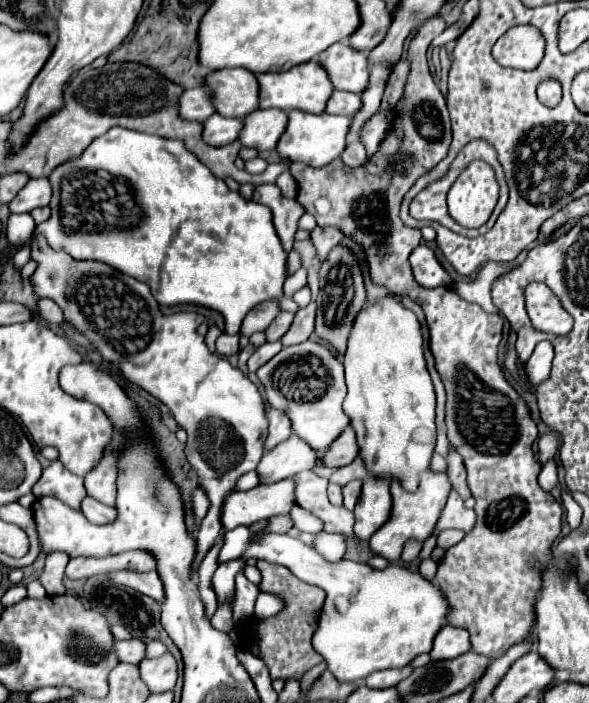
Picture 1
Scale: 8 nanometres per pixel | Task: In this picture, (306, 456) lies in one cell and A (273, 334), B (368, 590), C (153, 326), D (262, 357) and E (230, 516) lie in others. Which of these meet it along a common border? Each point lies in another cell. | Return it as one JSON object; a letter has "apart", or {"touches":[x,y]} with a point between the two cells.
{"A":"apart","B":"apart","C":{"touches":[259,460]},"D":"apart","E":{"touches":[275,481]}}

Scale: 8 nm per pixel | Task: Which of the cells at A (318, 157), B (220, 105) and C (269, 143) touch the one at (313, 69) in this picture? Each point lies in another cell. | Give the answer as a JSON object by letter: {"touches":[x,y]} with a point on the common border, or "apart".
{"A":{"touches":[305,111]},"B":{"touches":[258,91]},"C":{"touches":[272,108]}}

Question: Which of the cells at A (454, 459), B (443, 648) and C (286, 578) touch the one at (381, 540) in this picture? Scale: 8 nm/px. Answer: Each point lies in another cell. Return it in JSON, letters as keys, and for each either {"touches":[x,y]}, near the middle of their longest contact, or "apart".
{"A":{"touches":[449,481]},"B":"apart","C":"apart"}

